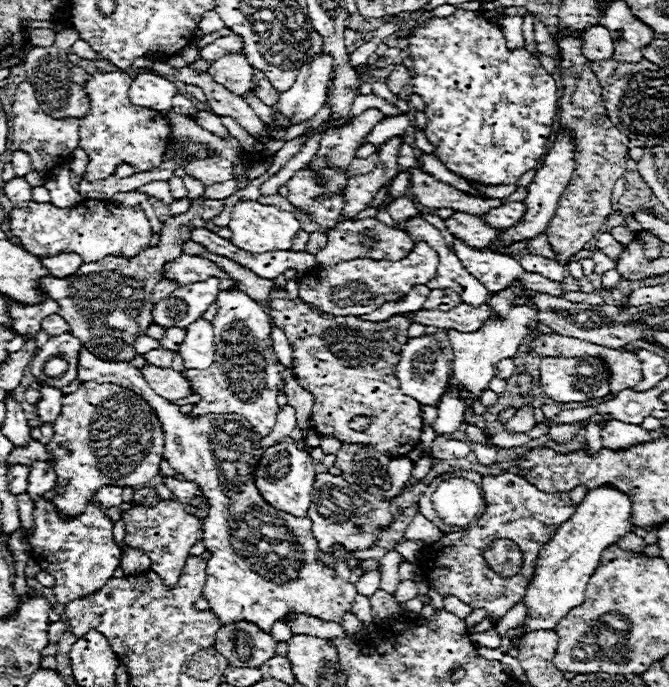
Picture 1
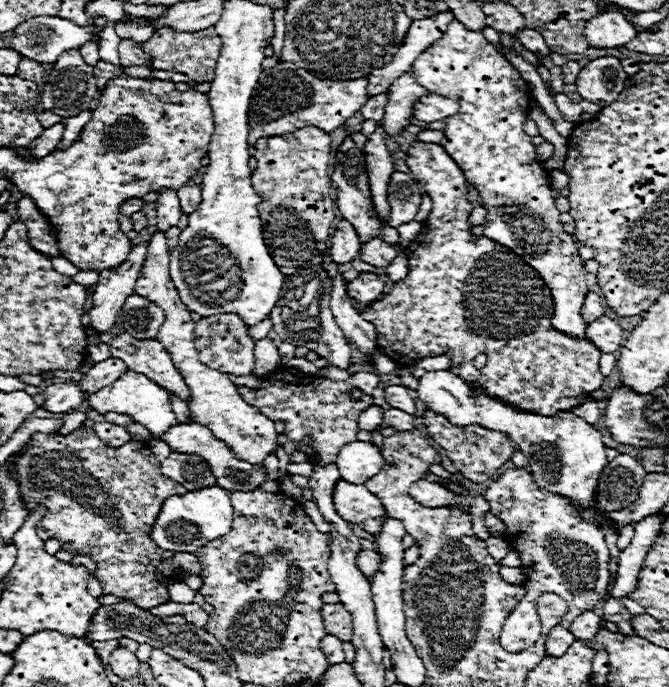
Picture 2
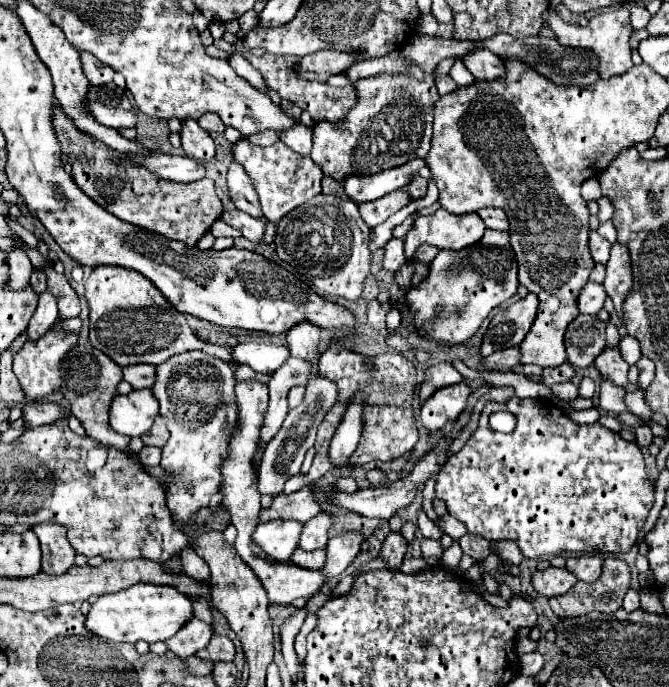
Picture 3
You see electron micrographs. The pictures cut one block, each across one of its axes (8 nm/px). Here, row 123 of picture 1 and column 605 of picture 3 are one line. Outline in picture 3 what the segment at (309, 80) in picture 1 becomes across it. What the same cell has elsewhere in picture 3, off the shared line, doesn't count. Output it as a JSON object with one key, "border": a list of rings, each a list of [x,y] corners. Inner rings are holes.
{"border":[[[588,282],[582,288],[580,296],[578,296],[580,314],[592,314],[592,316],[596,316],[604,308],[604,300],[606,300],[604,286],[596,284],[596,282]]]}

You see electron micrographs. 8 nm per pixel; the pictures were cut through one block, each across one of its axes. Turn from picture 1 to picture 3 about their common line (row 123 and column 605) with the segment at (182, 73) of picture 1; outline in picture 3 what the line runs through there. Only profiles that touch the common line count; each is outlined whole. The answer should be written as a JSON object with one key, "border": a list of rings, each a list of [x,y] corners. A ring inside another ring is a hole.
{"border":[[[596,230],[590,232],[590,252],[592,252],[592,258],[594,262],[600,262],[600,264],[606,264],[608,262],[608,256],[610,256],[610,242],[600,236]]]}

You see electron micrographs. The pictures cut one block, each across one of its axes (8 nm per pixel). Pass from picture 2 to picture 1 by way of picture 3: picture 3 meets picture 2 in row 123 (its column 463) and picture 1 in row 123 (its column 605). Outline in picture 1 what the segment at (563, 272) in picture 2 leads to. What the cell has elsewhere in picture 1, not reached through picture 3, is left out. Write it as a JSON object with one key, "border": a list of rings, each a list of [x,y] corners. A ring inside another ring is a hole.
{"border":[[[458,10],[454,12],[452,16],[448,18],[428,18],[424,22],[418,22],[408,34],[406,34],[406,40],[408,40],[408,56],[412,58],[412,90],[416,94],[422,96],[426,108],[424,108],[424,114],[428,118],[428,126],[424,128],[424,134],[428,138],[428,142],[434,146],[434,156],[448,168],[452,170],[454,174],[466,178],[468,182],[472,184],[482,184],[482,186],[500,186],[500,184],[514,184],[524,172],[532,170],[538,166],[538,160],[540,156],[546,152],[546,144],[548,144],[548,138],[552,134],[552,124],[554,124],[554,116],[558,112],[558,86],[556,86],[556,80],[554,76],[550,76],[544,66],[540,64],[538,58],[534,58],[526,48],[514,48],[514,50],[508,50],[506,46],[506,38],[500,30],[498,24],[492,24],[490,18],[476,10],[476,12],[468,12],[468,10]]]}

